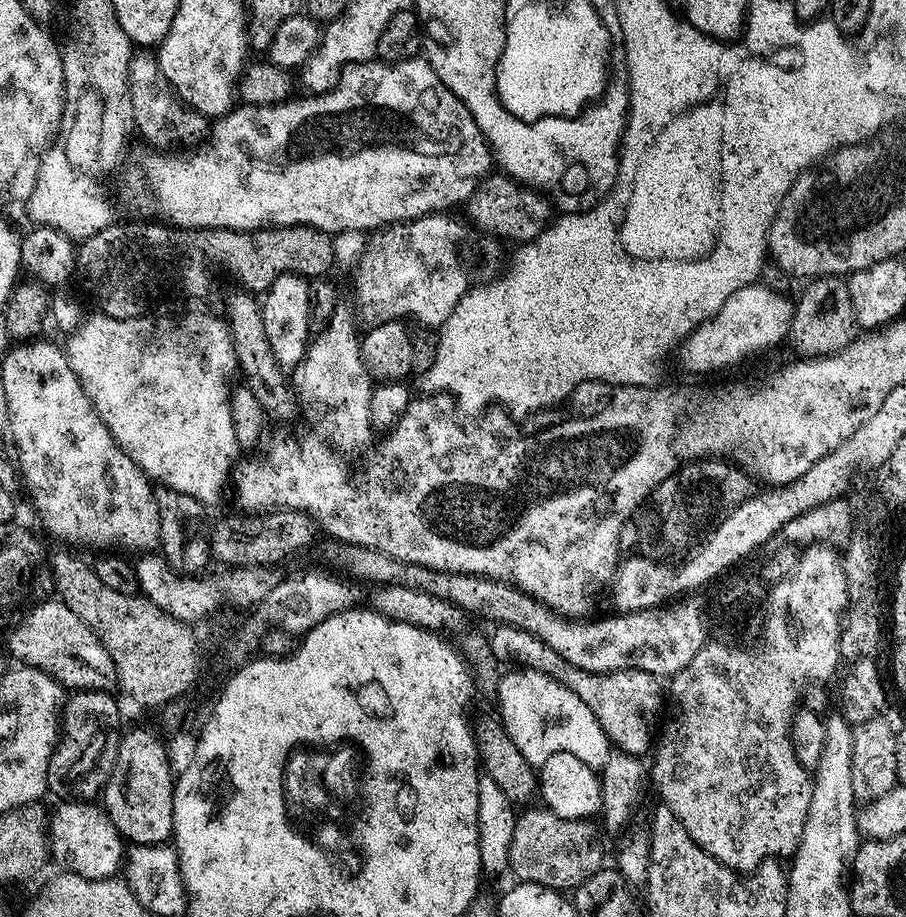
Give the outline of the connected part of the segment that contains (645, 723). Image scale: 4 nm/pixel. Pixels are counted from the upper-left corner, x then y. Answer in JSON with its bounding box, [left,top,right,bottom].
[567,667,661,758]

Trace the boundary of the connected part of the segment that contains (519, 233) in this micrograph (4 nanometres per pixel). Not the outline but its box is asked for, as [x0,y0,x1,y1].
[466,174,554,242]

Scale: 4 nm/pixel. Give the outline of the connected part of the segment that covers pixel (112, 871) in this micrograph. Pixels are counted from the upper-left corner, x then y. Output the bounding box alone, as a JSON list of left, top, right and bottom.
[50,802,126,880]

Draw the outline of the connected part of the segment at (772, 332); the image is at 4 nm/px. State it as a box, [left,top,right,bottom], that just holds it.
[679,282,793,372]

